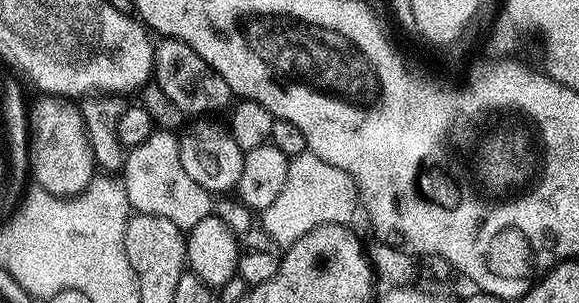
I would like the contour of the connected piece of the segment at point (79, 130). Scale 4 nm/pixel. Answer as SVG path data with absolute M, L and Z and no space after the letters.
M40 97L36 104L34 102L31 104L29 161L31 178L34 181L36 178L35 186L41 191L51 195L71 197L81 195L90 186L97 165L96 160L92 158L92 146L88 140L84 119L80 116L79 106L69 105L56 97Z

